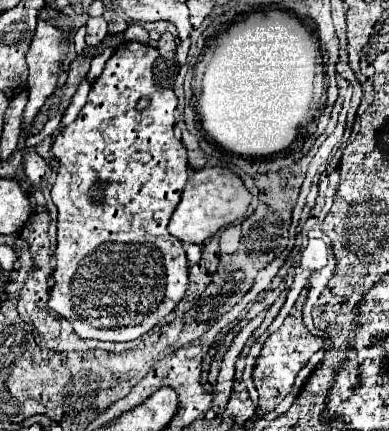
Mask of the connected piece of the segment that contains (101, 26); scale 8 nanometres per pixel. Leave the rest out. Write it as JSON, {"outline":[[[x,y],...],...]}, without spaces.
{"outline":[[[103,16],[101,18],[89,18],[87,20],[87,36],[85,36],[87,46],[101,44],[105,36],[107,36],[107,20]]]}

